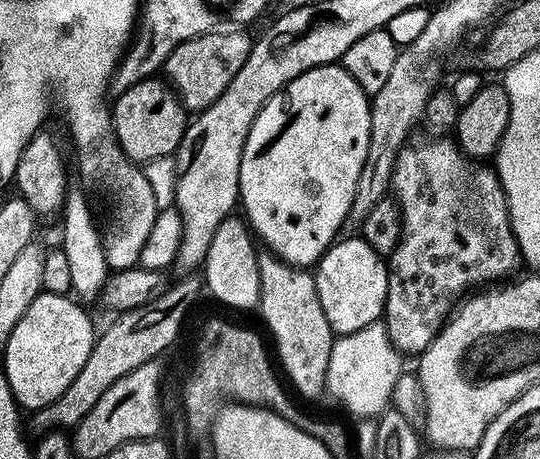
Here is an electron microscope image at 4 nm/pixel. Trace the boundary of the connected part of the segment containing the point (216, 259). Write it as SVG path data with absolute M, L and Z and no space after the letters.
M227 216L225 222L217 226L217 234L213 234L213 242L209 242L207 257L201 265L201 276L213 299L231 308L254 309L259 303L257 246L250 227L237 217Z

